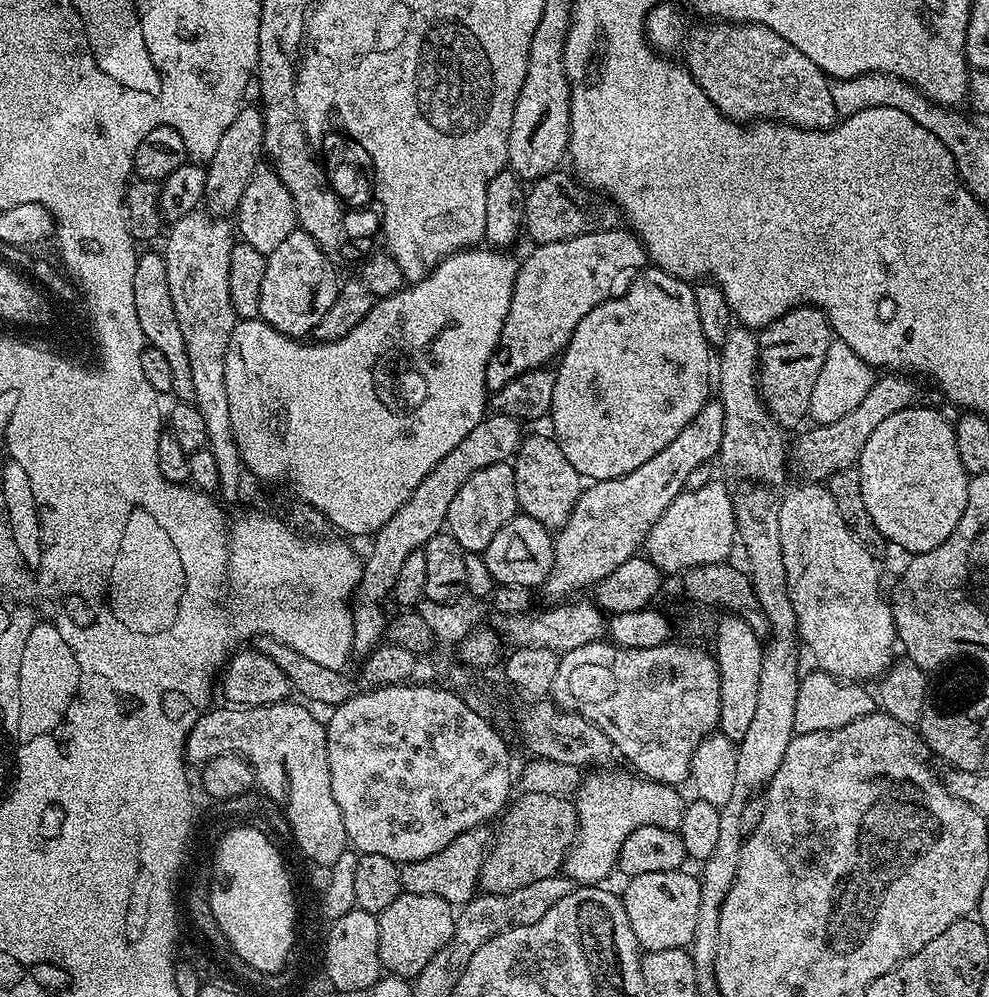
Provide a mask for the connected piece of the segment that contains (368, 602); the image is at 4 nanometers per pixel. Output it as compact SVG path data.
M505 412L485 415L484 419L418 482L418 490L406 498L406 502L371 537L372 549L362 560L360 581L350 601L352 610L352 650L357 657L369 656L375 648L379 648L386 636L386 615L384 616L384 599L387 601L394 590L394 582L398 582L398 574L402 571L402 565L406 558L410 558L412 552L423 549L434 534L438 534L444 527L450 510L450 502L454 502L454 494L478 470L486 466L503 464L511 461L520 448L522 439L521 421L510 418Z

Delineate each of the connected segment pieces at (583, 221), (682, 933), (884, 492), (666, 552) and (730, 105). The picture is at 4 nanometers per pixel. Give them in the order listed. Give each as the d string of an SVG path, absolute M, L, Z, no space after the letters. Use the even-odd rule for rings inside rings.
M557 170L540 180L531 181L524 198L524 227L533 245L562 242L587 232L605 232L621 227L620 207L607 196L589 191L575 175ZM568 175L568 176L567 176Z
M658 870L650 874L638 874L627 881L622 899L626 918L630 918L630 930L644 952L688 948L696 936L698 906L702 902L700 882L688 870Z
M920 407L903 408L898 410L898 414L890 414L890 418L882 421L874 429L874 434L870 434L866 446L862 446L858 461L866 514L870 514L874 526L878 526L889 545L897 544L905 548L908 554L934 550L934 546L942 546L942 542L950 538L954 526L958 526L958 518L962 518L962 510L966 510L970 479L958 456L953 421L948 421L942 413L932 408Z
M711 482L700 490L685 490L666 506L666 510L654 522L654 526L648 531L644 539L643 551L654 566L660 568L661 573L677 572L683 574L689 568L705 568L708 564L722 564L729 559L732 552L732 544L737 543L736 515L732 505L732 496L728 492L728 485L723 482Z
M720 22L717 25L717 28L696 28L689 36L687 33L682 44L682 60L698 86L702 86L706 98L718 106L721 114L737 122L775 120L792 124L795 128L830 128L837 123L829 77L821 68L814 66L814 62L810 62L810 58L798 50L798 46L790 46L782 34L774 34L774 30L761 24Z

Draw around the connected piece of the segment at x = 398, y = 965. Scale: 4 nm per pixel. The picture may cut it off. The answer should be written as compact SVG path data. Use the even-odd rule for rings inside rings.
M404 892L378 916L378 954L385 973L415 978L450 942L456 929L453 905L437 896L419 896Z

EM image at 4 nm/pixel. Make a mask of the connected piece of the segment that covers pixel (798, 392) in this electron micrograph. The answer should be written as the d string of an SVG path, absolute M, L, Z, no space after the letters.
M792 308L782 314L782 318L759 329L758 339L760 397L772 411L772 416L779 422L781 429L799 429L799 424L808 416L810 393L814 390L814 382L822 370L822 362L826 362L826 350L830 350L834 339L830 322L820 308Z

